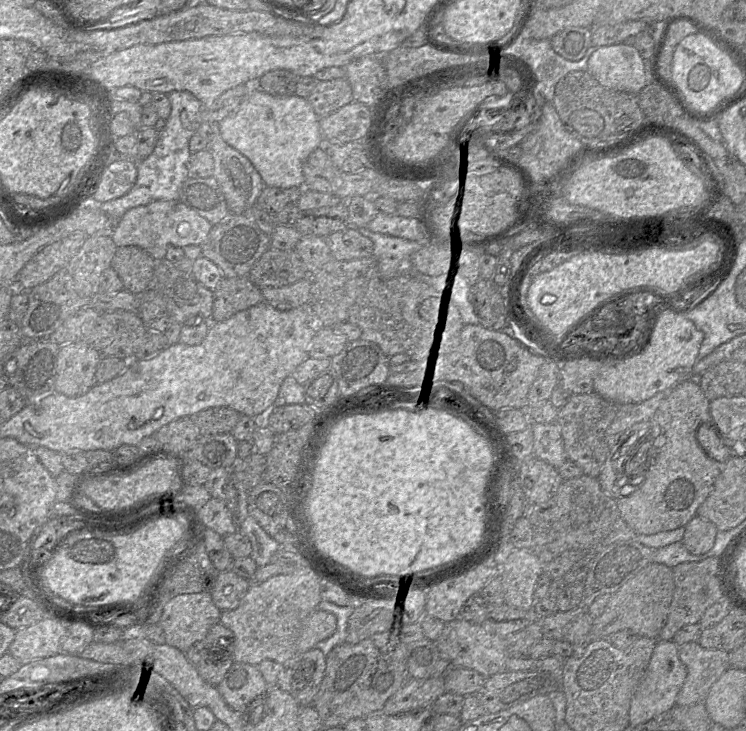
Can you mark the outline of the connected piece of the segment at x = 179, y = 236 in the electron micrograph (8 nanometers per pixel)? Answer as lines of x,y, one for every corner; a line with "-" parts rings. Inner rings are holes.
157,200
144,206
129,209
115,223
110,236
117,247
137,246
155,260
165,258
169,247
199,245
206,240
212,224
178,200

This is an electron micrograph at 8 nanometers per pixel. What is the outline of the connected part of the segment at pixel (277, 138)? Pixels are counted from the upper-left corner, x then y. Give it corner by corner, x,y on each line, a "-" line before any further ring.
252,86
238,109
219,122
219,128
223,140
246,156
262,177
265,186
270,187
304,188
303,165
315,149
324,145
319,117
307,99
296,94
276,97
255,86

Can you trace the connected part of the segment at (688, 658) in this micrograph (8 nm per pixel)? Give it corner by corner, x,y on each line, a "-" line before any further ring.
697,641
679,646
678,656
687,669
687,677
676,705
704,702
711,686
730,667
728,652
703,648

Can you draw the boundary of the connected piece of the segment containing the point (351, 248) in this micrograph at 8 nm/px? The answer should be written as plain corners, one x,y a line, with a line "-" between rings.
358,227
334,232
327,237
332,256
336,260
350,261
373,255
374,243
361,234

